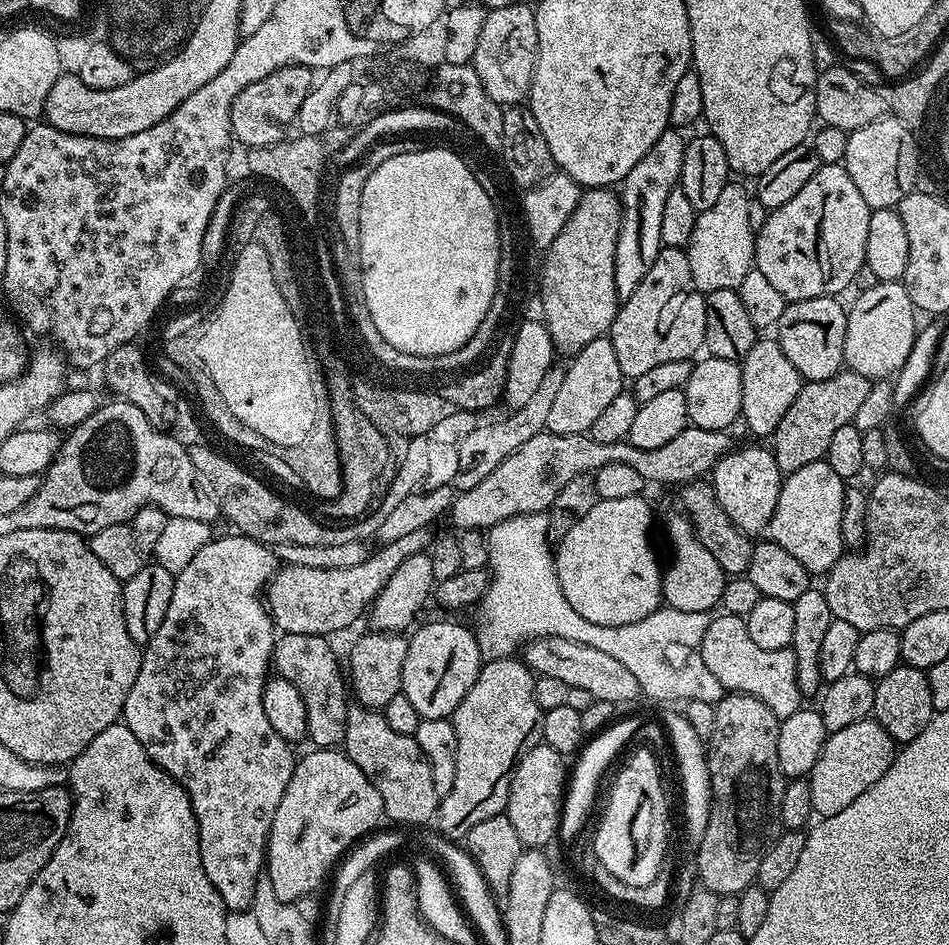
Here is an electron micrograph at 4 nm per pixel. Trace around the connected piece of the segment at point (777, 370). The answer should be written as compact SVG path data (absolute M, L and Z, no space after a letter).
M774 338L757 339L754 346L750 346L748 353L740 364L742 374L742 406L740 415L745 424L756 436L770 438L776 433L778 422L790 410L794 398L798 398L802 387L802 377L798 370L794 370L794 362L782 354L782 346Z

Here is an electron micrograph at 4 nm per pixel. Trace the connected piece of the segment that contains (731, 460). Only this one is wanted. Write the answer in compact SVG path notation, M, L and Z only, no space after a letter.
M767 447L739 448L725 454L712 467L710 483L722 510L726 510L726 518L730 518L740 532L763 533L774 514L774 506L778 506L782 473Z

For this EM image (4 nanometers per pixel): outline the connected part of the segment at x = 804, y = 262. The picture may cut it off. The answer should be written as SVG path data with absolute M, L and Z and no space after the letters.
M843 163L821 164L820 169L814 174L814 178L810 178L810 182L806 182L806 186L802 186L802 190L798 190L798 194L794 194L794 198L790 198L790 202L782 202L782 206L769 211L766 222L755 233L755 271L761 272L778 289L778 294L784 296L785 301L809 300L810 298L822 298L823 296L835 298L842 290L846 290L846 286L850 286L850 278L854 278L854 274L858 274L858 270L865 267L866 234L870 231L870 218L872 214L873 209L866 206L866 201L862 199L862 194L858 194L857 188L854 187L854 182L850 182L850 174L846 174Z

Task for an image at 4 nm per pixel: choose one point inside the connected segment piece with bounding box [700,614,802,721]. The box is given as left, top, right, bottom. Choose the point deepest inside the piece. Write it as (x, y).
(771, 676)

